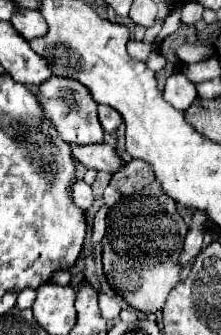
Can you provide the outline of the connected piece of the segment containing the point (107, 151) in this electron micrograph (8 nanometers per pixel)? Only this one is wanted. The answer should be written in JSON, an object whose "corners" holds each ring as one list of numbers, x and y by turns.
{"corners":[[71,144,71,154,85,168,105,170,111,174,121,168,121,158,109,144,91,144,91,146,73,146]]}

